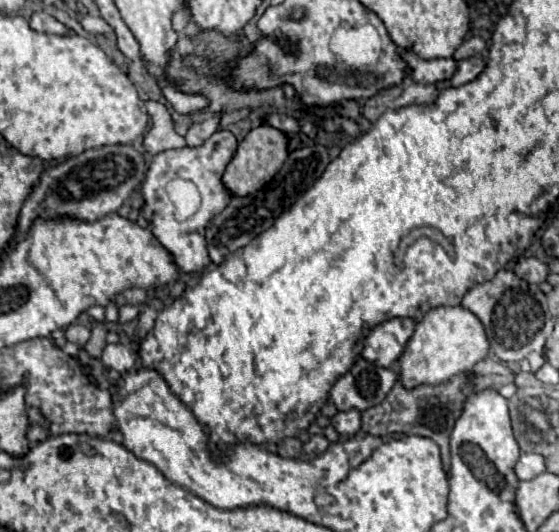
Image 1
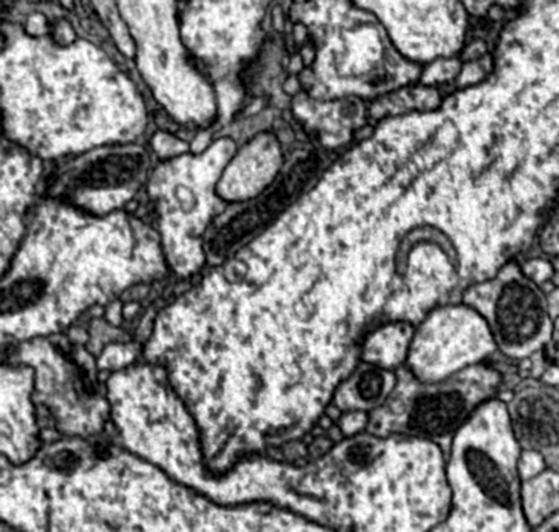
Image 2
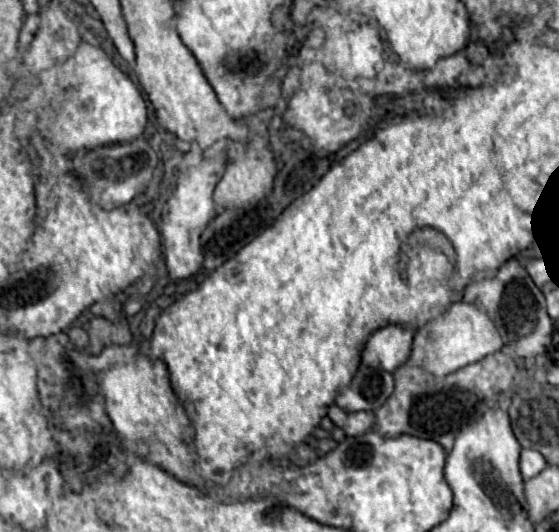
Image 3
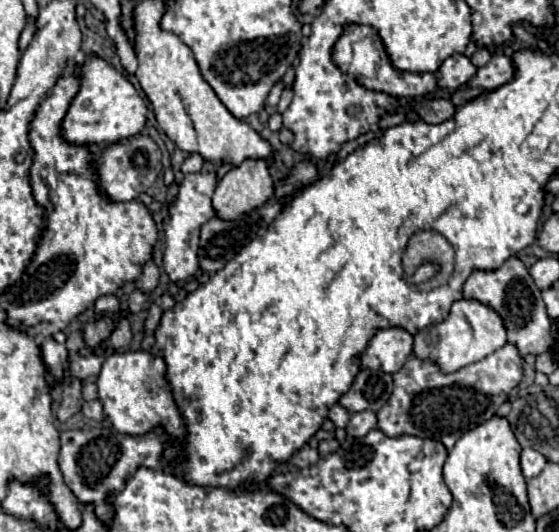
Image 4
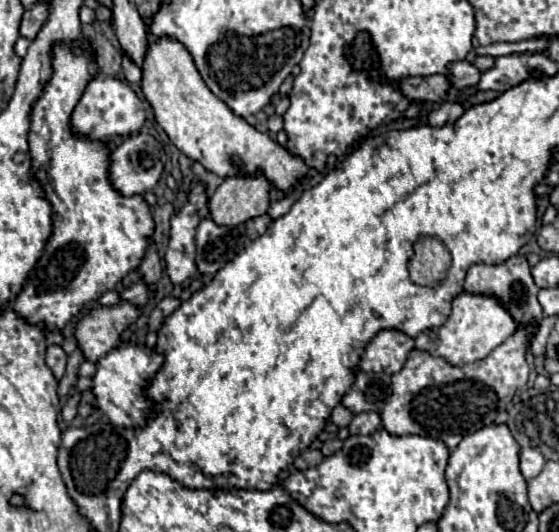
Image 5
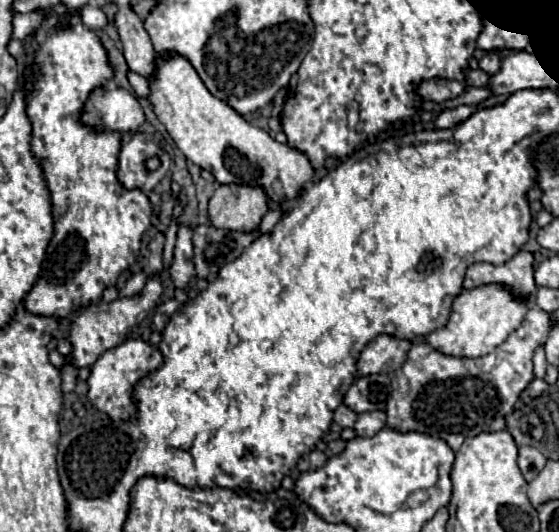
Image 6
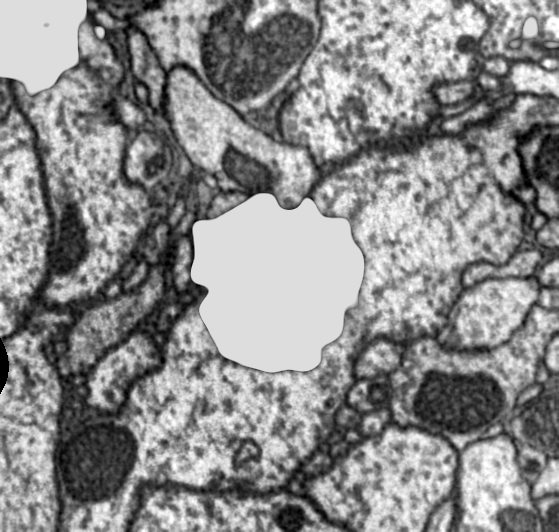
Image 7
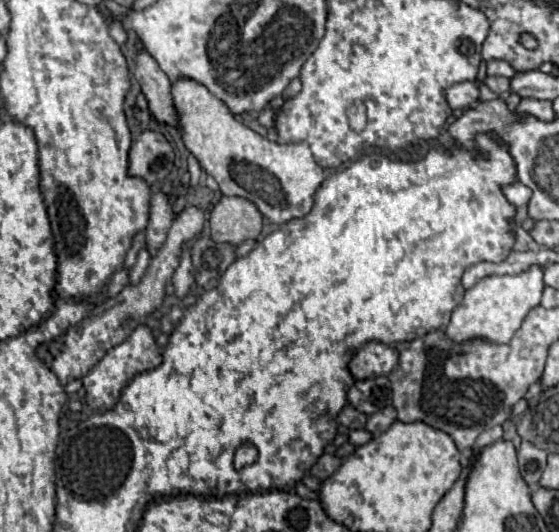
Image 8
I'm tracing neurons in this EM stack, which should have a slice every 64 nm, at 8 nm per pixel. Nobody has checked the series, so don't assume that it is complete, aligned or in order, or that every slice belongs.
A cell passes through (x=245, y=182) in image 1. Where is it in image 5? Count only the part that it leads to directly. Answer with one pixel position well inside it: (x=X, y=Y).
(x=239, y=198)

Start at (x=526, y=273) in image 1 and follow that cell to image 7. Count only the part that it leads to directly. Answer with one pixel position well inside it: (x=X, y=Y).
(x=555, y=273)

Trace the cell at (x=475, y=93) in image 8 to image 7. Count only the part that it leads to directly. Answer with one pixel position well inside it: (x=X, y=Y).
(x=459, y=92)

